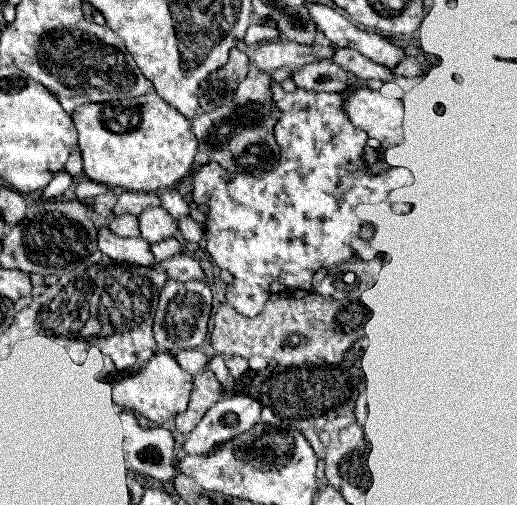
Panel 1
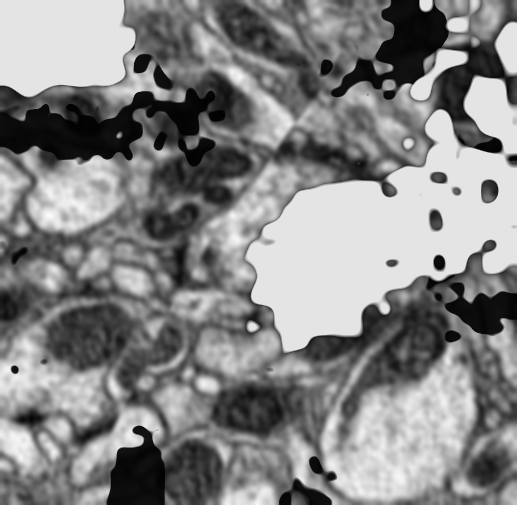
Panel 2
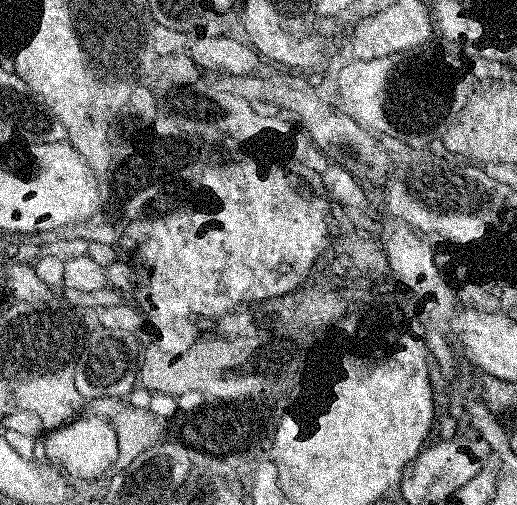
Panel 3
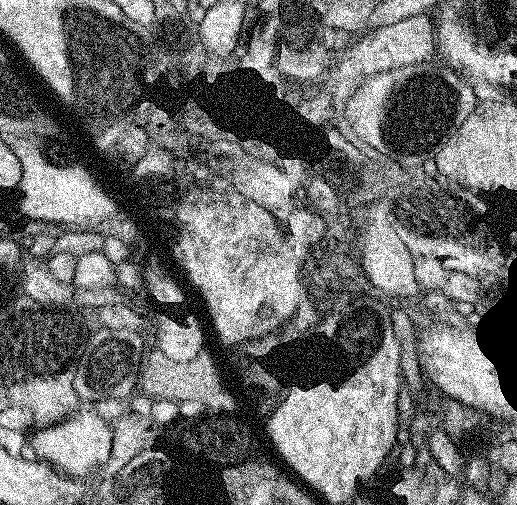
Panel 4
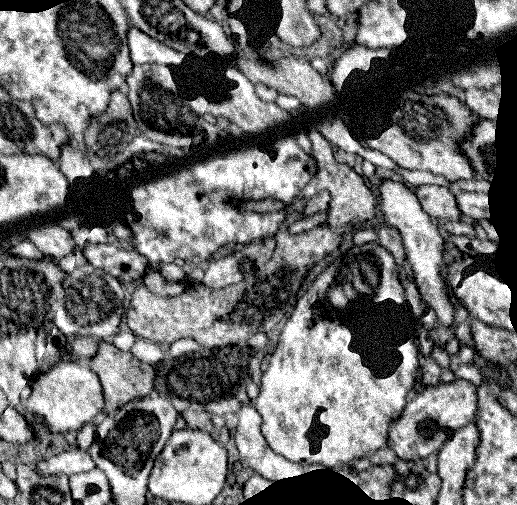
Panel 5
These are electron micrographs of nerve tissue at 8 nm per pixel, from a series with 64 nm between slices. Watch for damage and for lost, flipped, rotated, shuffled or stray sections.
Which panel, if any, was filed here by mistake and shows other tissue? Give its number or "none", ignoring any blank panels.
none

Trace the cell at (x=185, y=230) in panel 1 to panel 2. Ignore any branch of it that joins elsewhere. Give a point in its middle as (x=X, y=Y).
(x=167, y=283)

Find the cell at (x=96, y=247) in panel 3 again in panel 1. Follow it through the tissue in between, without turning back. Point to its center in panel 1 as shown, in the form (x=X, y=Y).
(x=172, y=199)

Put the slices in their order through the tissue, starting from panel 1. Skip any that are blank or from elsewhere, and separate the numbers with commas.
1, 4, 3, 5, 2

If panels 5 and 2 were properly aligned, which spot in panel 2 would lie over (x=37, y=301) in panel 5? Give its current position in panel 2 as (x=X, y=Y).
(x=111, y=340)

